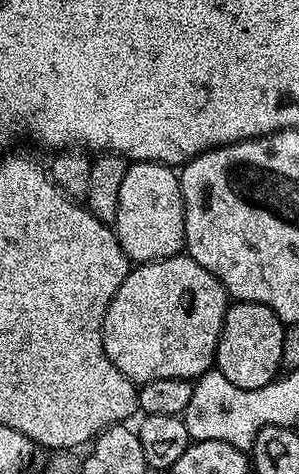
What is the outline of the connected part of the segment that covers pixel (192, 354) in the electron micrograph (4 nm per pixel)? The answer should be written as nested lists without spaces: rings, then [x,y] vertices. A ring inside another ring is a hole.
[[[185,252],[174,254],[170,258],[161,258],[159,262],[144,262],[135,265],[133,269],[131,269],[130,275],[124,280],[124,284],[120,284],[120,288],[112,296],[112,300],[106,309],[104,324],[102,325],[104,352],[108,356],[108,360],[112,360],[112,364],[119,372],[135,384],[151,382],[152,380],[168,380],[169,378],[197,380],[199,376],[206,373],[207,370],[214,366],[214,353],[218,347],[218,341],[220,340],[220,332],[224,324],[227,305],[228,295],[225,288],[220,284],[220,280],[216,280],[216,276],[212,276],[212,272],[208,272],[208,268],[196,264],[196,260]]]

